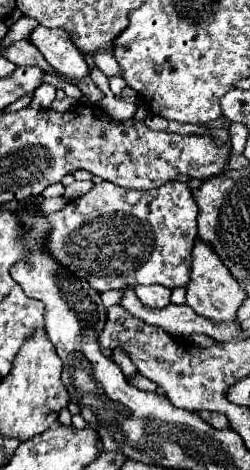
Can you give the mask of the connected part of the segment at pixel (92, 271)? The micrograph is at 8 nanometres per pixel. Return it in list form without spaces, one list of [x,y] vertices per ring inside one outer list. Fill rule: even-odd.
[[[101,181],[89,193],[85,193],[83,197],[69,201],[61,211],[55,211],[55,213],[49,213],[49,215],[43,217],[51,225],[51,229],[47,233],[47,241],[45,241],[45,251],[51,253],[51,257],[55,261],[59,261],[59,265],[67,267],[77,277],[83,277],[97,293],[103,293],[103,291],[109,291],[109,289],[121,289],[121,287],[153,285],[153,283],[165,285],[169,289],[173,289],[173,287],[185,287],[187,285],[187,273],[189,273],[189,267],[191,267],[191,245],[193,245],[195,237],[197,237],[197,213],[199,213],[199,207],[197,207],[197,201],[193,197],[193,189],[187,183],[183,183],[183,181],[169,181],[169,183],[165,183],[165,185],[157,187],[157,189],[149,189],[149,191],[125,189],[125,187],[119,187],[115,183]]]

